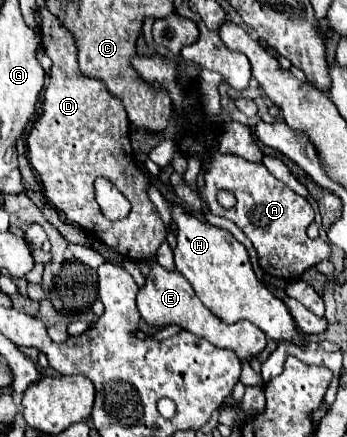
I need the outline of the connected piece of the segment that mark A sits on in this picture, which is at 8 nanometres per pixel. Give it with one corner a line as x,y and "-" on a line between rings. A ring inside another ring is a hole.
207,147
203,151
203,159
209,157
213,161
205,173
201,195
209,203
211,213
231,219
251,239
265,273
281,279
299,279
309,267
331,257
331,245
327,241
319,237
311,239
307,235
307,225
313,221
313,207
305,197
275,179
263,163
251,163
237,155
221,155
215,147
-
223,189
231,191
237,199
231,209
221,207
217,201
217,193

